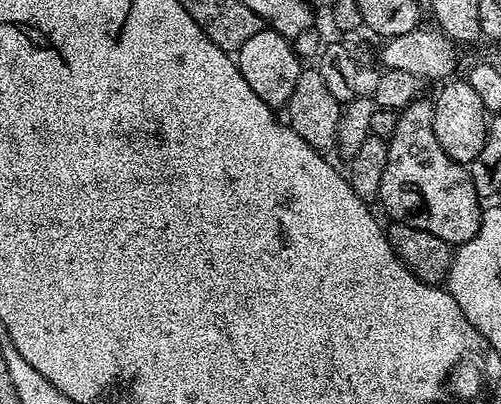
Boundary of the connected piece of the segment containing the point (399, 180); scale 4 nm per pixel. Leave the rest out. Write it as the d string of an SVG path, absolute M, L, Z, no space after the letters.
M425 98L412 99L406 107L401 108L397 116L395 133L387 141L387 169L383 169L383 181L379 185L379 203L385 206L390 220L435 233L435 237L447 241L450 245L460 245L471 241L471 237L479 233L483 203L475 193L475 185L471 185L468 166L456 163L451 157L447 157L447 153L443 153L443 145L439 145L439 137L435 137L433 132L433 99Z

